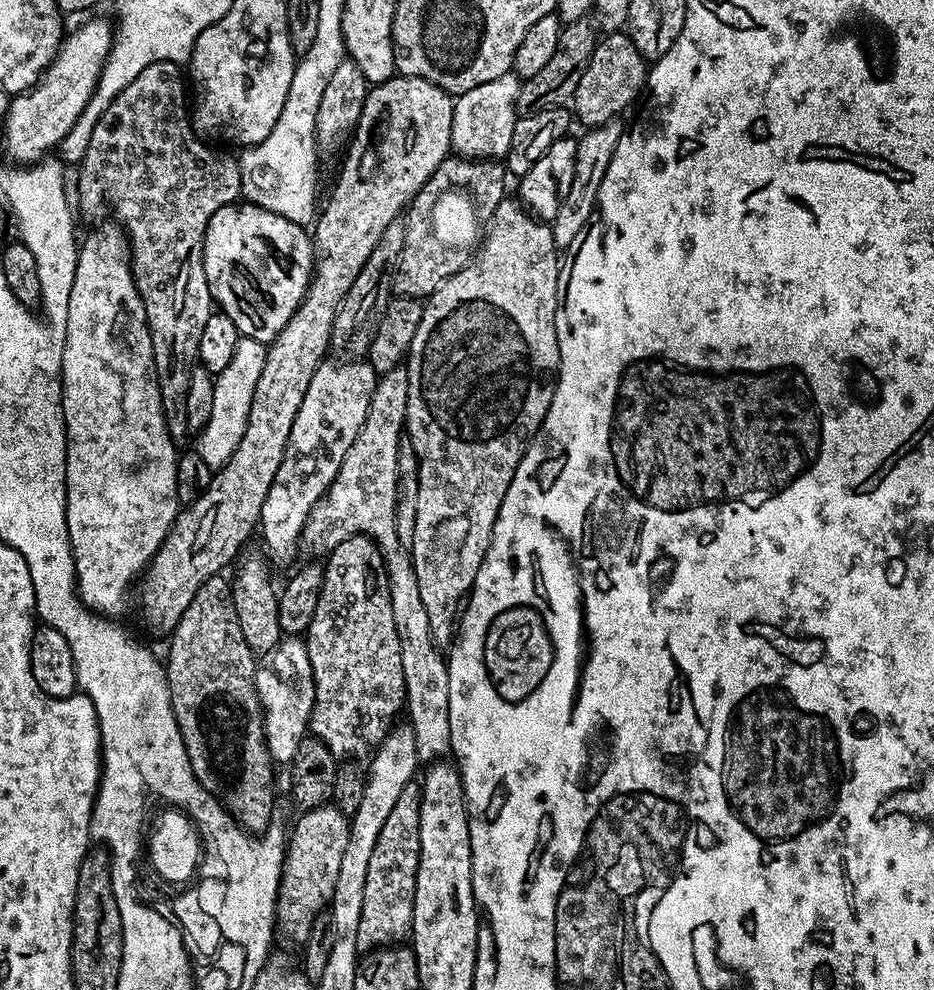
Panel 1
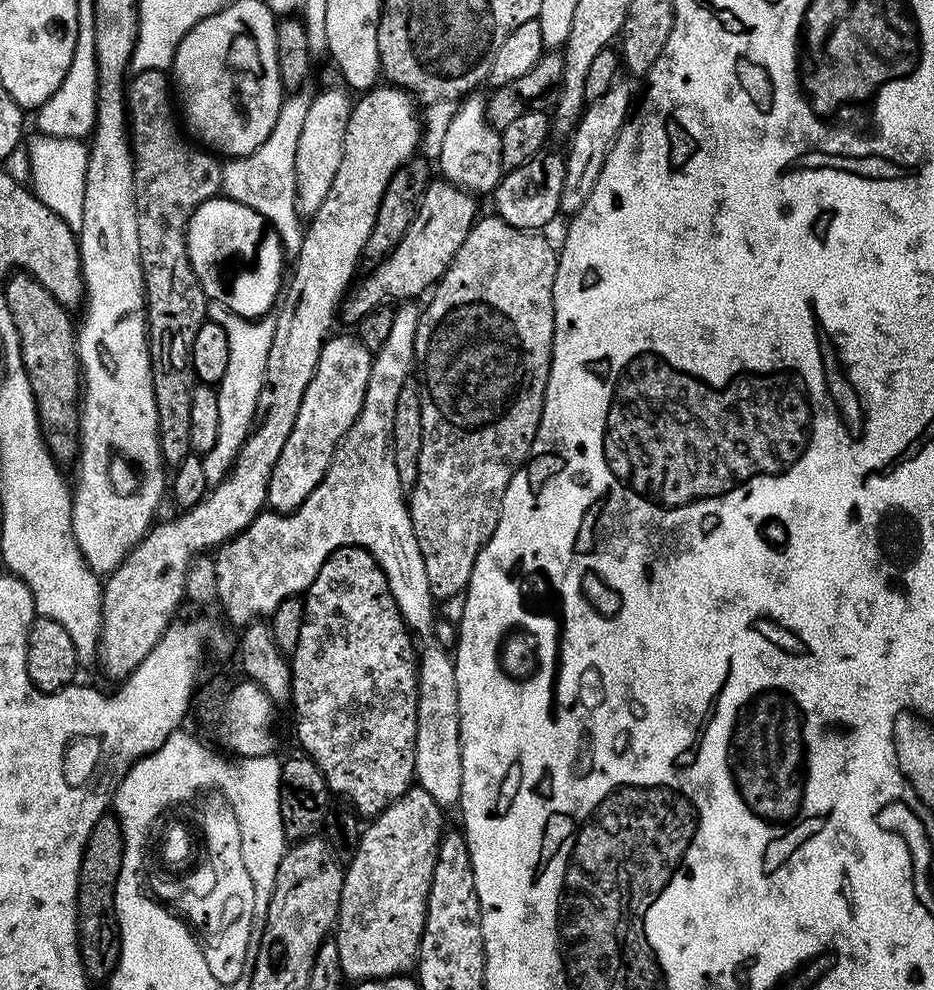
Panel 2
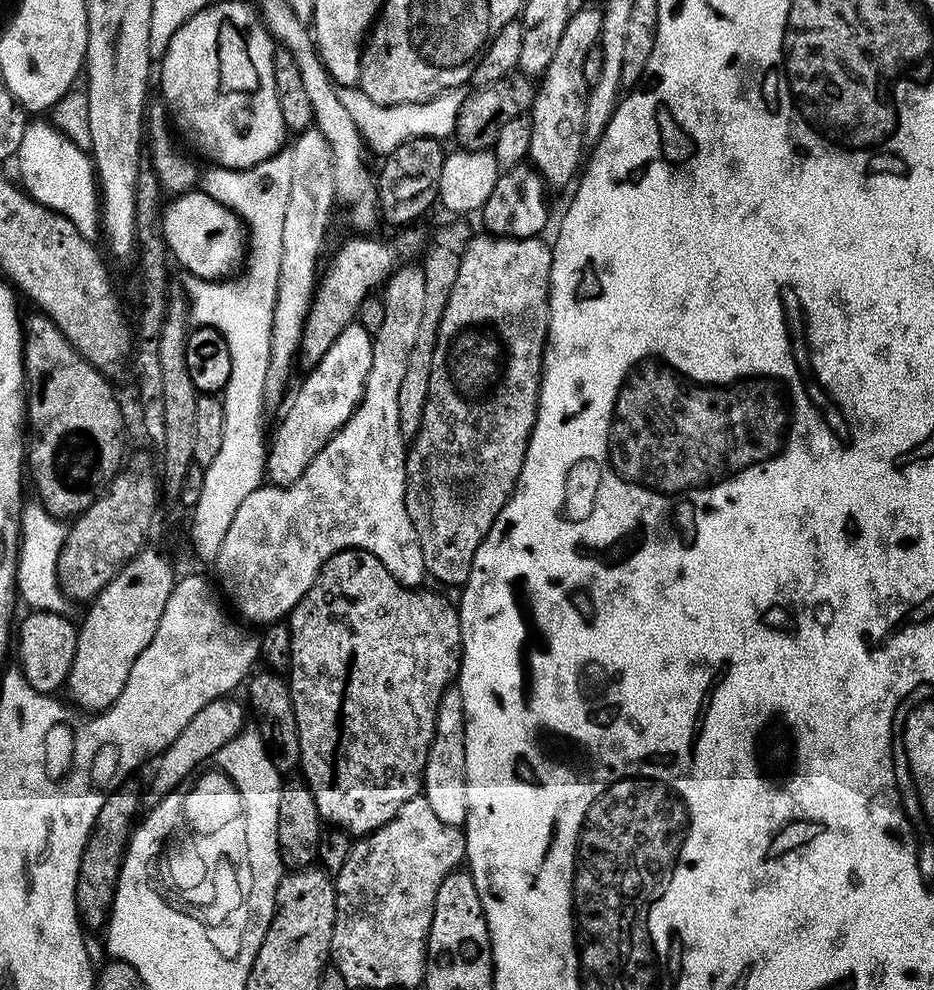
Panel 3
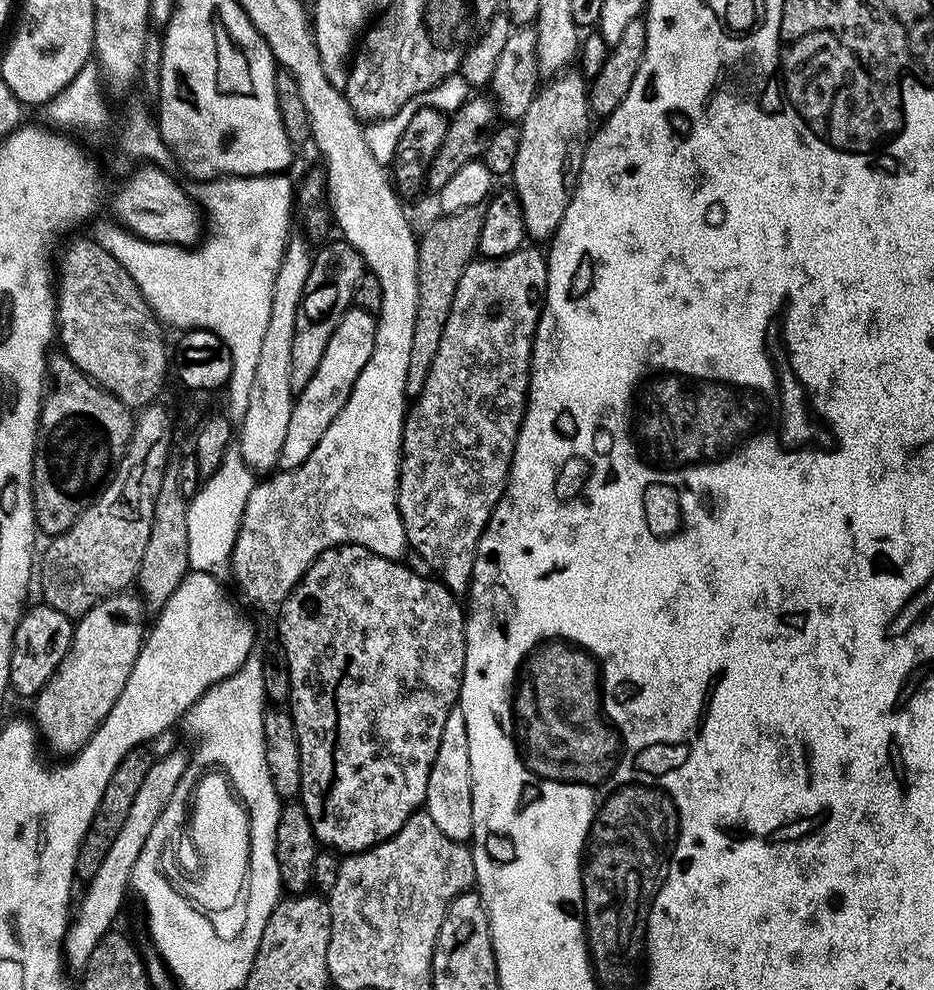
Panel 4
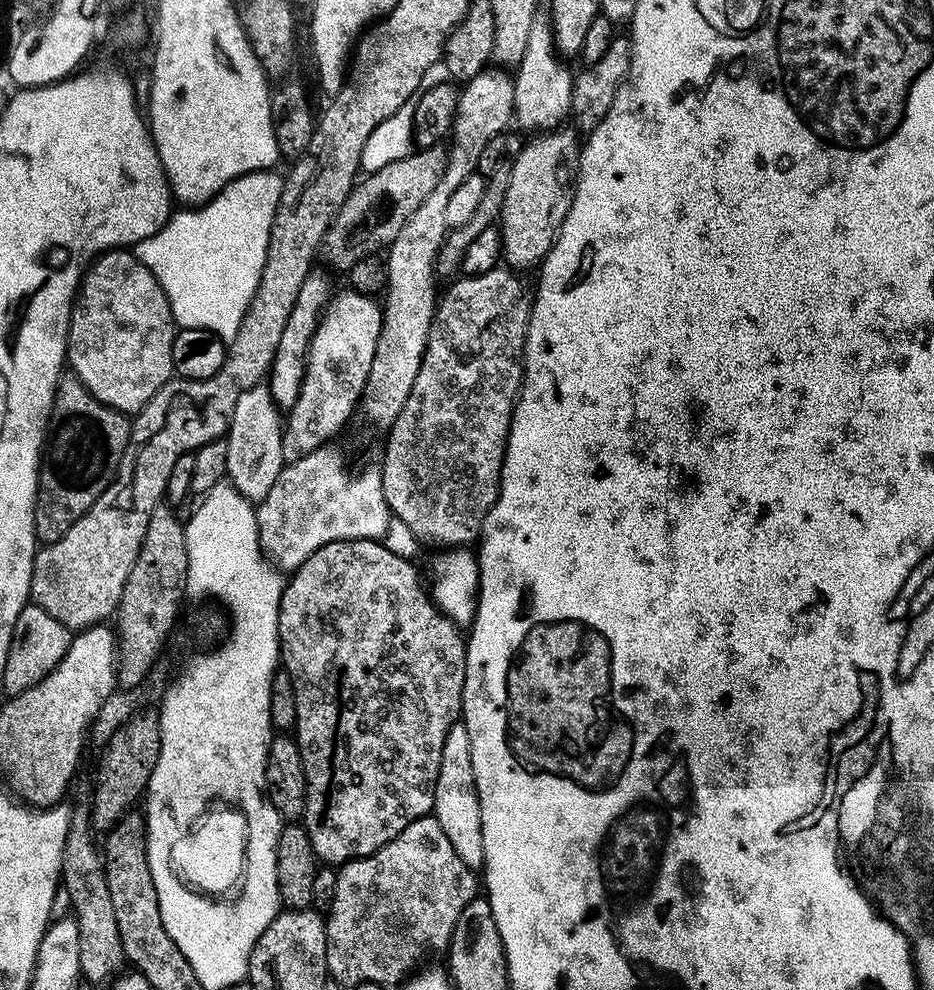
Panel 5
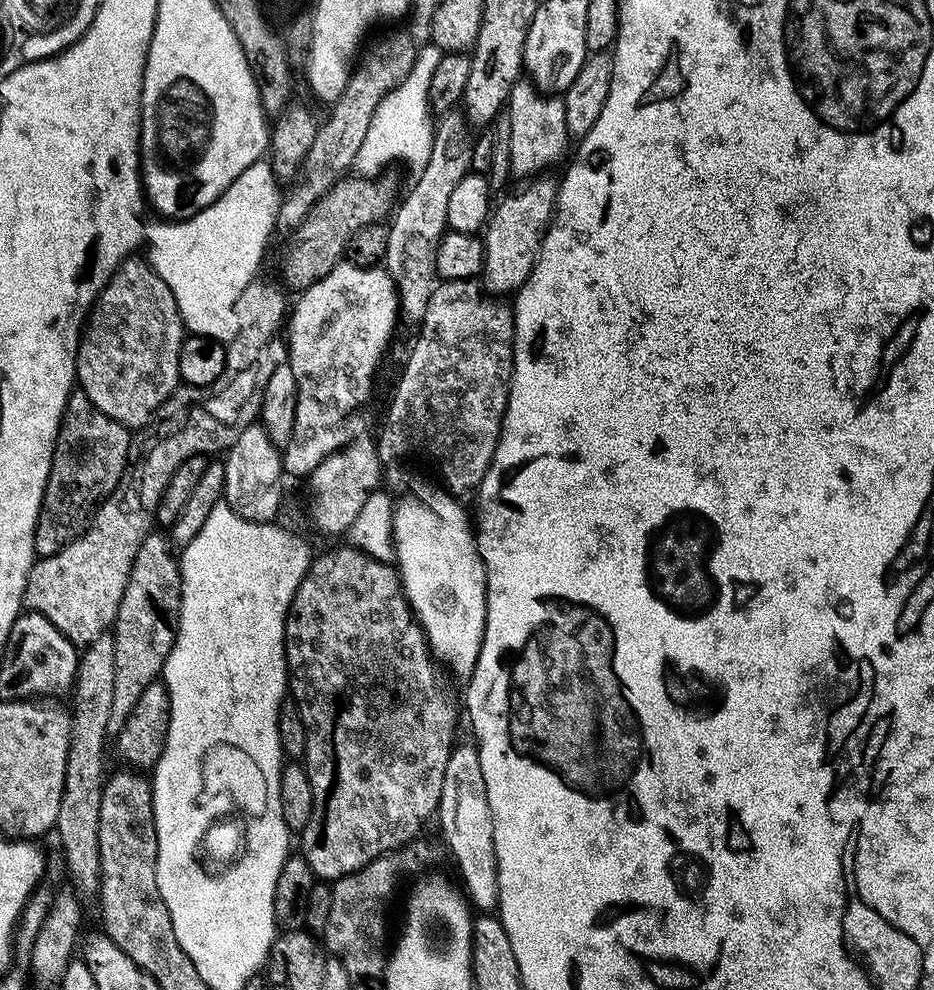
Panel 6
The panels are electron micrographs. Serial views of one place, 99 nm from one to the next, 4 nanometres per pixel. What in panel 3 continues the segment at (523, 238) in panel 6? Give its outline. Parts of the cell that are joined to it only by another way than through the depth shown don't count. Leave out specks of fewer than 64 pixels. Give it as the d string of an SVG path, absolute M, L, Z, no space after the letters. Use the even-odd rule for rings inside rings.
M577 7L573 11L566 22L566 30L562 30L558 50L554 53L550 66L546 66L536 90L536 97L530 109L532 129L528 160L531 167L540 173L549 189L564 188L568 183L571 185L577 179L586 156L584 127L586 98L590 87L586 82L586 54L590 54L590 50L599 45L603 18L604 13L599 7Z

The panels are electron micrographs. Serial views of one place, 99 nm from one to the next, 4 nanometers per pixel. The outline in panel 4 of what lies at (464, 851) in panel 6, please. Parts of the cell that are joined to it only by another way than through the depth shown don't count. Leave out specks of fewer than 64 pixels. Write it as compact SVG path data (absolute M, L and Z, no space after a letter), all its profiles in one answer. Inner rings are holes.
M459 706L446 714L446 726L442 730L442 742L438 742L438 754L434 754L434 766L430 770L426 790L426 810L434 818L438 830L446 838L461 842L471 841L474 818L472 817L472 775L470 774L470 738L466 734L466 718Z

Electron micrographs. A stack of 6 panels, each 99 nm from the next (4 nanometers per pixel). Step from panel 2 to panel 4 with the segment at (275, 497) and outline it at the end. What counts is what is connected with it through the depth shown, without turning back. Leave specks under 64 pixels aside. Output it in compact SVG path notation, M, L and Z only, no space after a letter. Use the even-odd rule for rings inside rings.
M349 308L348 313L338 322L334 334L330 334L330 342L326 342L326 354L322 354L322 362L318 362L314 378L310 378L310 382L306 382L306 390L295 397L290 426L286 426L286 438L282 441L279 463L281 469L302 466L302 462L310 458L314 446L318 446L318 438L322 438L322 434L326 434L330 427L330 422L338 418L338 410L346 406L346 398L350 398L350 390L354 382L358 382L362 366L370 362L375 333L376 316L362 308Z

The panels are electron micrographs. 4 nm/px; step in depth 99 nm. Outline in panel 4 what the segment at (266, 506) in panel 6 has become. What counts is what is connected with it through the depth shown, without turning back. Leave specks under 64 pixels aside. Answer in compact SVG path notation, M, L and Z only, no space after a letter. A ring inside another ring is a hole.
M289 239L288 245L284 247L284 257L272 287L270 322L262 337L262 350L258 354L258 366L254 369L254 382L250 382L250 400L246 402L246 414L238 420L238 451L246 466L256 474L271 473L279 465L286 426L290 426L294 403L294 394L290 390L290 349L294 346L294 318L298 314L298 302L302 298L306 274L310 274L314 255L313 249L308 249L309 241L304 240Z

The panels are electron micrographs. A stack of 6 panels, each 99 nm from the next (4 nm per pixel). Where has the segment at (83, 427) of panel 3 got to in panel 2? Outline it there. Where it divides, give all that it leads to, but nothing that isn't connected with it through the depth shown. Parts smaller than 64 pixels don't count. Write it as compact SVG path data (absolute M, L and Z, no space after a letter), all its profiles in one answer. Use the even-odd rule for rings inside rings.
M20 270L15 274L9 275L3 281L4 288L2 294L6 298L6 306L10 306L10 318L14 318L14 326L18 330L20 339L20 357L22 366L30 378L30 390L34 390L36 399L36 409L40 419L40 428L44 431L44 440L48 443L48 449L52 451L52 456L58 462L69 462L77 459L80 450L80 398L82 395L82 377L80 375L80 359L76 353L76 334L74 320L71 320L69 309L64 308L34 278L29 272Z

